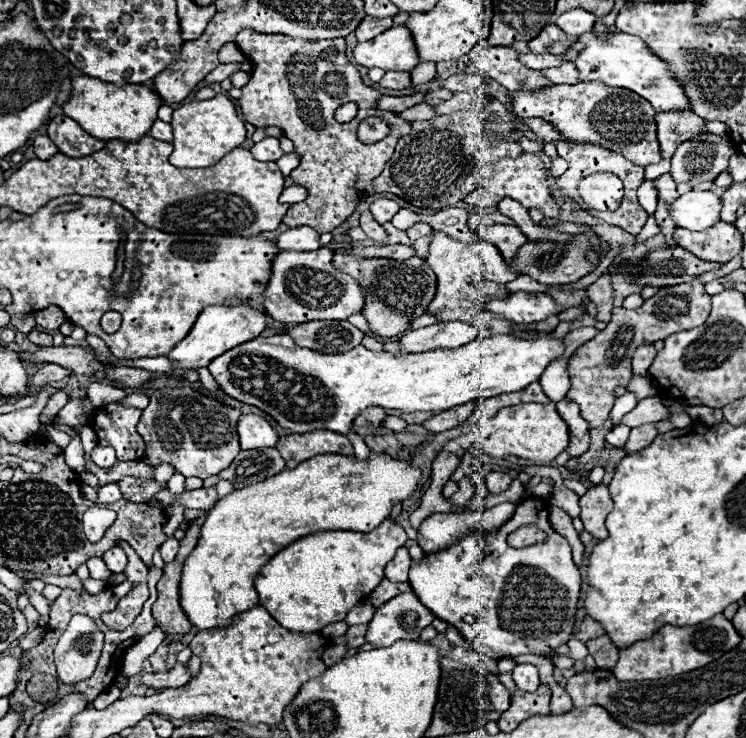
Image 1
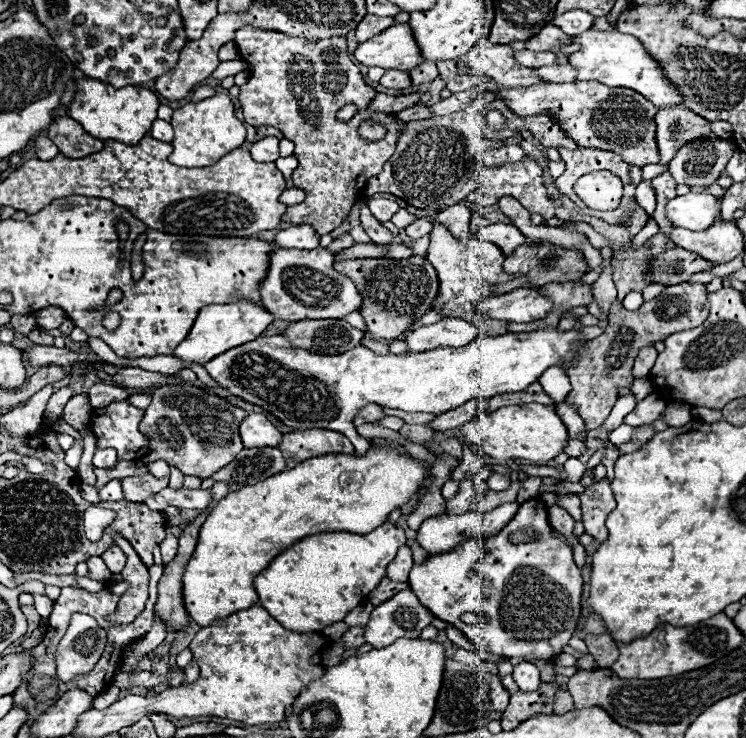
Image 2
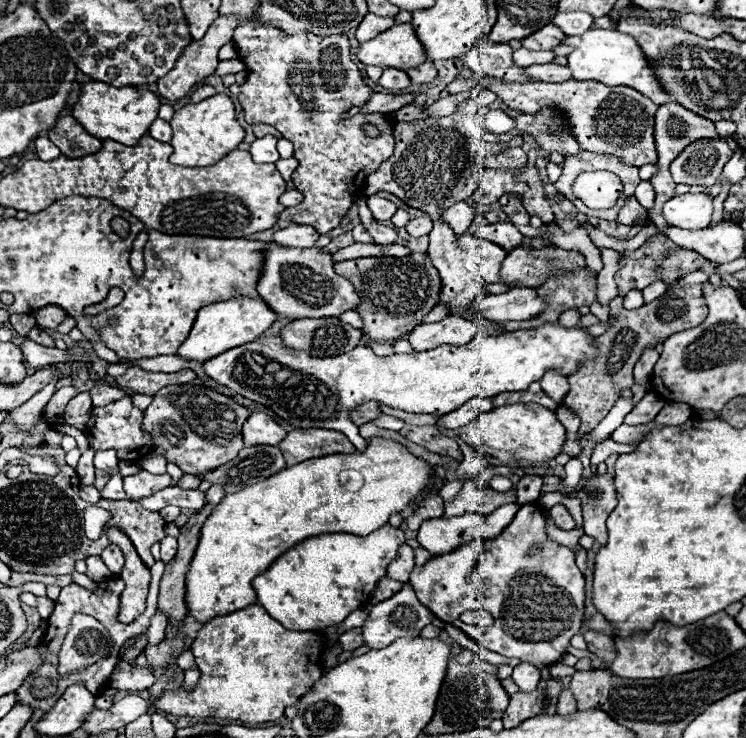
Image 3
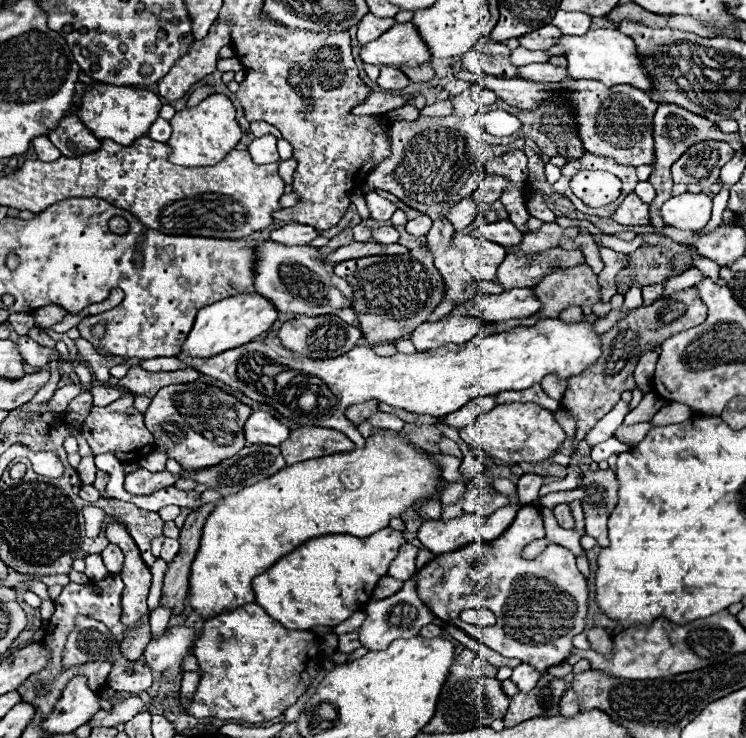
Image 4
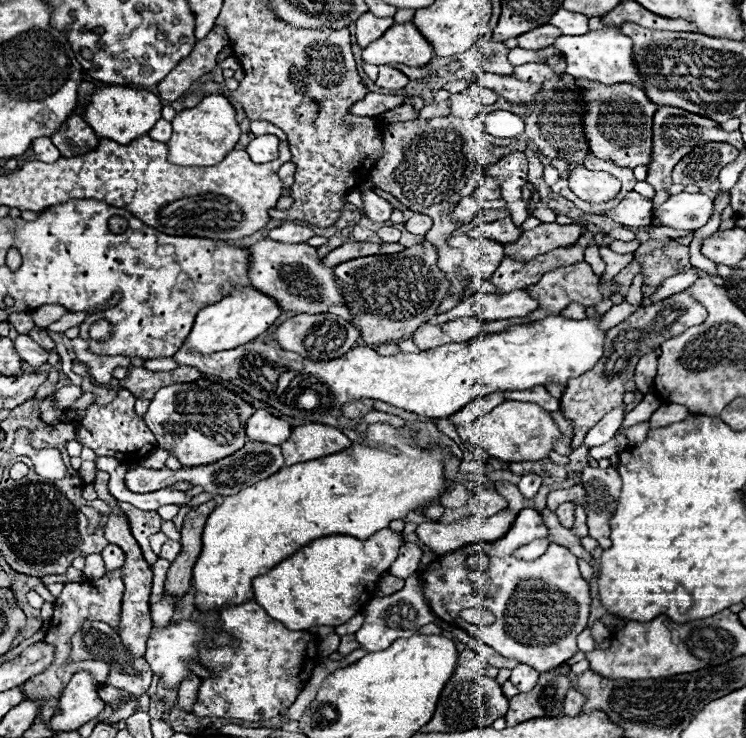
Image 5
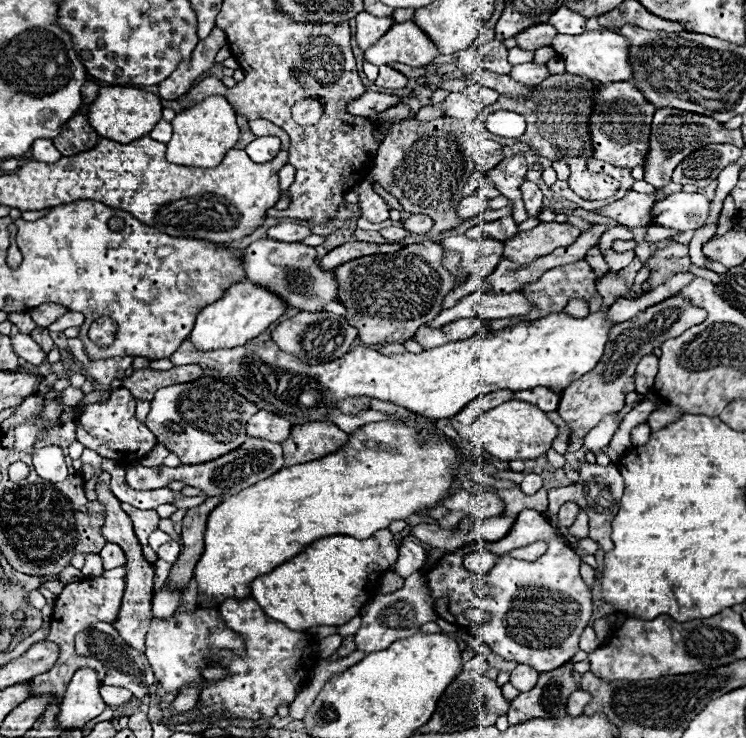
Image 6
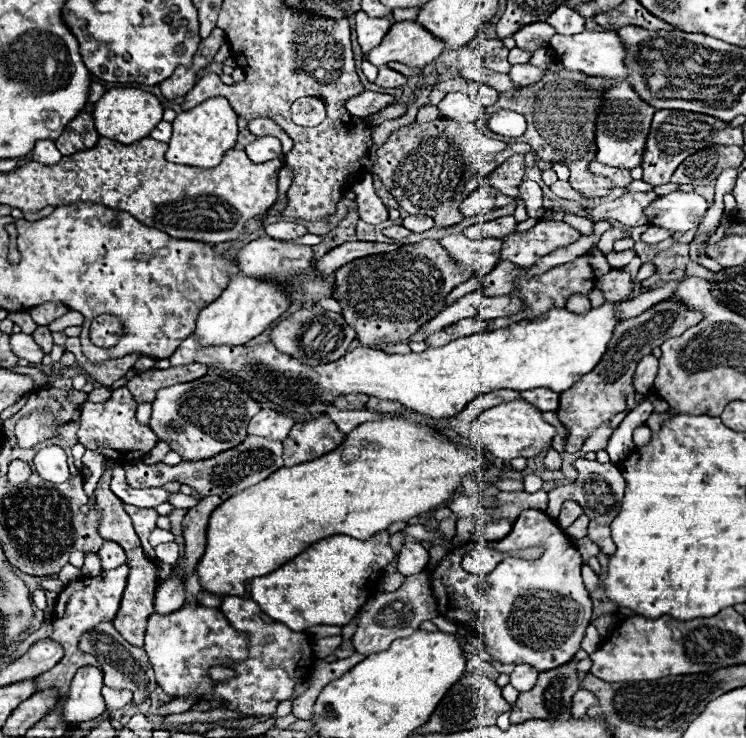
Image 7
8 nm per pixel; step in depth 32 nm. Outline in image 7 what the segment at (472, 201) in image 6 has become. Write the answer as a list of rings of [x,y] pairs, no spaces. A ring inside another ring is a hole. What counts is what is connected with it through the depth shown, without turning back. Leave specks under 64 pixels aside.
[[[482,184],[478,190],[474,190],[462,204],[460,204],[460,212],[464,216],[478,216],[484,212],[494,210],[494,202],[496,196],[490,192],[490,186]]]

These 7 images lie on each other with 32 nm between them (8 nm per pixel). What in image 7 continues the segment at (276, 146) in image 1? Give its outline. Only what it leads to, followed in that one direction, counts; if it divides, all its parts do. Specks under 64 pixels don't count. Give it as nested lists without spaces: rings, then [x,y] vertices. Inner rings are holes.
[[[262,136],[262,138],[256,138],[256,140],[250,142],[244,150],[246,150],[248,158],[250,158],[254,164],[262,164],[262,162],[274,160],[274,158],[278,158],[278,156],[282,154],[280,140],[274,138],[274,136]]]

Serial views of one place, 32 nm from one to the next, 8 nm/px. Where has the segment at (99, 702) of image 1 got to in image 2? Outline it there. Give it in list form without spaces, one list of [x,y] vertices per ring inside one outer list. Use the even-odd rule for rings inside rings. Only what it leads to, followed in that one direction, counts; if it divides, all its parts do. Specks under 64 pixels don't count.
[[[109,686],[103,693],[100,693],[94,698],[93,706],[110,706],[118,699],[119,694],[119,688]]]

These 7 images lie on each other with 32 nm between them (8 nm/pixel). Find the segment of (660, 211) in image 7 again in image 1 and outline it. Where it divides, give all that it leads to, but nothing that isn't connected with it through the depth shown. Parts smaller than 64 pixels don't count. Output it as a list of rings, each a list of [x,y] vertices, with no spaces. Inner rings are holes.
[[[692,190],[678,196],[670,206],[670,218],[676,226],[686,230],[706,230],[720,220],[722,200],[712,192]]]

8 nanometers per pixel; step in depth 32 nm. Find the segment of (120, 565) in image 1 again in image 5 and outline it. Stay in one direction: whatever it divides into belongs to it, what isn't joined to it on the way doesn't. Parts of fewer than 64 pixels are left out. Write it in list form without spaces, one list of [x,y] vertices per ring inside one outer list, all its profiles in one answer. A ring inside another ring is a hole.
[[[108,544],[102,550],[102,558],[104,558],[104,566],[106,570],[118,570],[124,564],[124,552],[116,546],[116,544]]]

